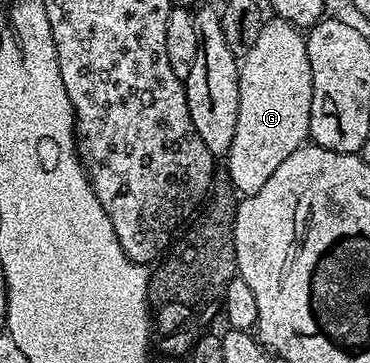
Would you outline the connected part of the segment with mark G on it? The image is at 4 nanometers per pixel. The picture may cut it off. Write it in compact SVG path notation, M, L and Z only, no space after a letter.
M273 16L262 23L259 37L240 61L239 116L235 120L235 140L227 155L232 189L238 195L259 192L263 184L309 138L311 112L311 64L302 31Z

